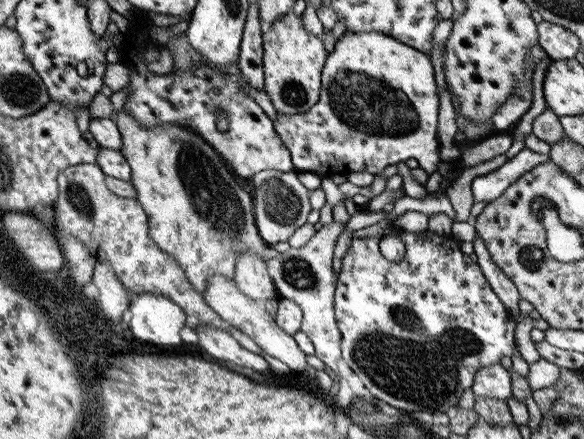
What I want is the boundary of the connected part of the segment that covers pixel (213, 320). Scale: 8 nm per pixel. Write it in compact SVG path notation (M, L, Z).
M92 163L75 164L58 173L58 198L52 202L56 213L55 238L63 242L68 235L72 235L82 241L95 259L111 264L131 295L151 292L166 296L182 308L190 321L224 329L246 350L262 354L263 350L254 340L224 322L207 306L203 295L194 288L176 259L151 239L147 214L142 205L136 198L122 198L114 194L105 183L105 175L97 164Z

